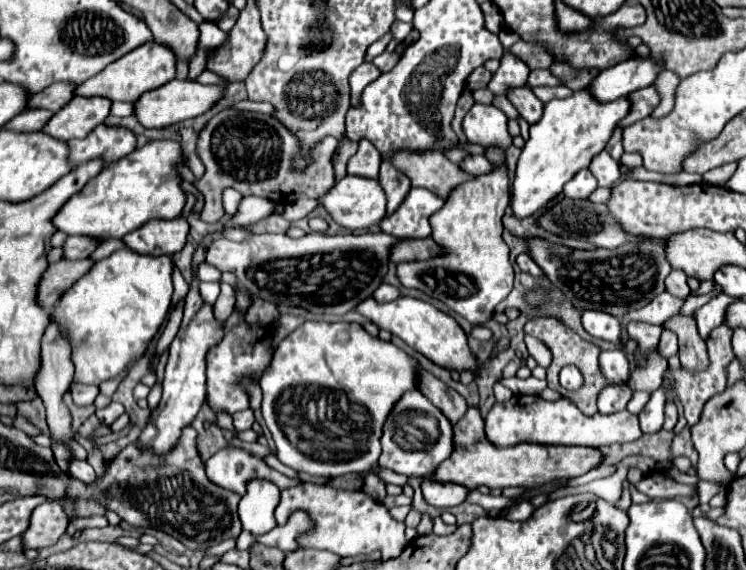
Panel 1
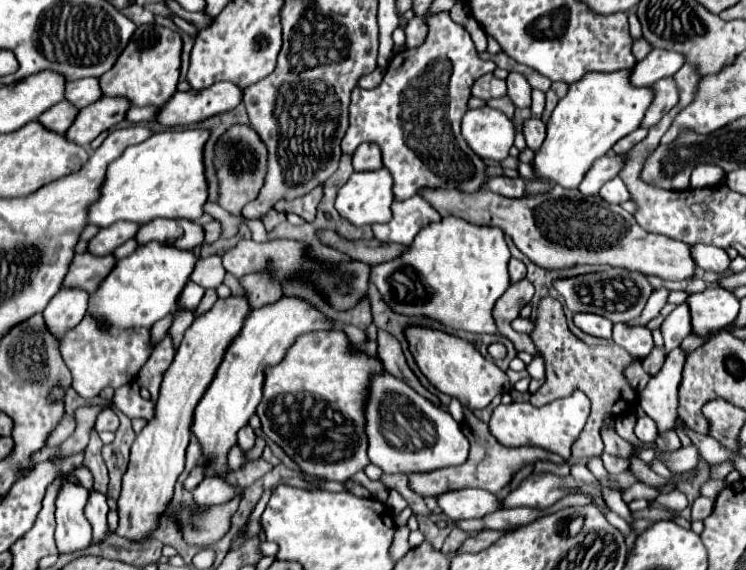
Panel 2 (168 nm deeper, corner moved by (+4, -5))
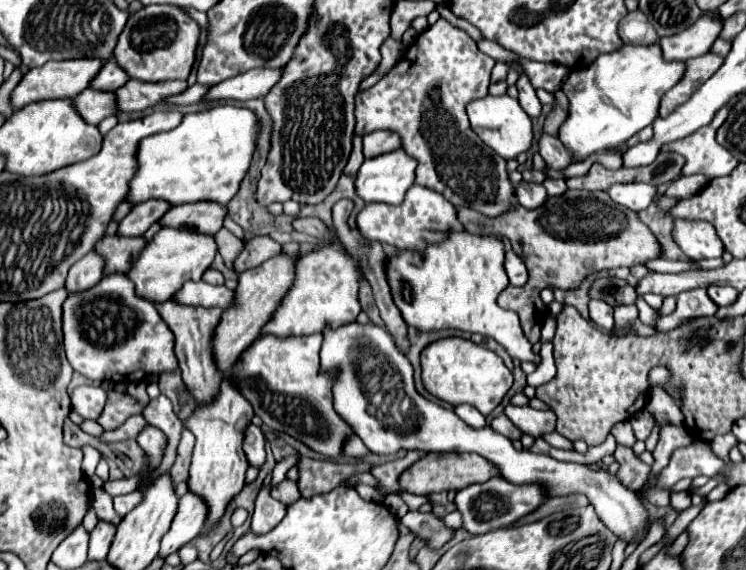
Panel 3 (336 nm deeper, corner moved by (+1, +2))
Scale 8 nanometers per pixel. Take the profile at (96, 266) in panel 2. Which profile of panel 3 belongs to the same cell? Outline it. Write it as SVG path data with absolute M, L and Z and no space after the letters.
M104 237L94 245L94 253L104 257L104 275L126 273L128 265L136 261L136 253L146 245L142 237Z

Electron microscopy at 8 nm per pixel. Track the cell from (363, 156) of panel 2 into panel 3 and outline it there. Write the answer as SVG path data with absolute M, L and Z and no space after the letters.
M372 131L364 135L364 157L378 157L390 151L396 151L400 147L400 137L390 131Z

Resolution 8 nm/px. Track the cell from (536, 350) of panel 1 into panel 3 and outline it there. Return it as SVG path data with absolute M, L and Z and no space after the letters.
M568 189L564 195L548 197L546 203L536 209L514 205L500 217L486 217L470 207L458 207L458 219L472 233L498 233L510 239L514 253L524 259L530 273L528 283L524 287L504 289L498 297L498 305L518 313L522 331L532 345L538 343L542 329L542 317L534 301L540 299L544 287L574 289L594 271L644 265L658 259L662 253L660 241L640 221L638 213L624 205L616 205L606 191L592 193L586 189Z

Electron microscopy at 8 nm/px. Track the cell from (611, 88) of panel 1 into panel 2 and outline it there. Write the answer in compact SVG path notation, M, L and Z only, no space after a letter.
M653 50L645 60L637 62L631 82L635 86L651 86L665 76L673 76L685 64L685 56L669 50Z

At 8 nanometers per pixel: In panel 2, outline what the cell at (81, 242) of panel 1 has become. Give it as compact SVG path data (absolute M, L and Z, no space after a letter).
M111 224L109 228L103 228L95 238L91 238L89 242L89 252L97 254L97 256L105 256L111 254L117 246L121 246L123 242L127 242L129 238L133 238L139 230L139 224Z

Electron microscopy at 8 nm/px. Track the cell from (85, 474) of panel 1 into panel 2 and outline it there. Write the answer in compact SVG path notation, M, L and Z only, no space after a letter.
M93 492L87 500L85 506L85 518L89 520L91 528L93 528L93 540L97 544L105 542L109 536L109 526L107 526L107 498L101 492Z

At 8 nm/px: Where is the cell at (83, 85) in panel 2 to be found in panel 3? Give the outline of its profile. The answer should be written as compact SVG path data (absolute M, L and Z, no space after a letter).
M108 61L108 63L104 63L104 67L98 71L98 75L92 79L90 87L96 89L96 91L114 93L114 91L116 91L118 87L122 87L126 81L128 81L126 73L124 73L114 61Z

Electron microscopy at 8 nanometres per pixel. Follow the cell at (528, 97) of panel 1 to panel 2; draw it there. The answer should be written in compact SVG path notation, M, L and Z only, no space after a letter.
M531 118L525 122L525 128L523 128L525 142L533 152L537 152L537 148L541 148L541 144L545 140L545 132L547 132L547 128L539 118Z

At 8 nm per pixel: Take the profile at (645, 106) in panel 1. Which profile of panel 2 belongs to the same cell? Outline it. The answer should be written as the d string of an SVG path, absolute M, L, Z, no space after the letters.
M661 78L659 82L653 84L653 88L655 88L655 100L645 114L643 128L655 126L661 120L661 116L667 114L679 102L679 88L673 78Z

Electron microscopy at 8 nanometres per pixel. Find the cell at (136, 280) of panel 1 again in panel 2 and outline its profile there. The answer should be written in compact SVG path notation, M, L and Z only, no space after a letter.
M163 242L139 246L131 256L117 262L113 272L89 298L89 312L105 318L113 332L123 332L127 328L149 328L173 310L177 296L195 268L195 262L197 256L193 250L179 250Z

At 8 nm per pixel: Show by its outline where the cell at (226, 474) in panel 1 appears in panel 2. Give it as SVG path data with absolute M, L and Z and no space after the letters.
M207 478L203 480L195 490L193 490L193 500L199 508L211 508L217 504L225 504L231 498L235 498L239 492L229 486L227 480L223 478Z

